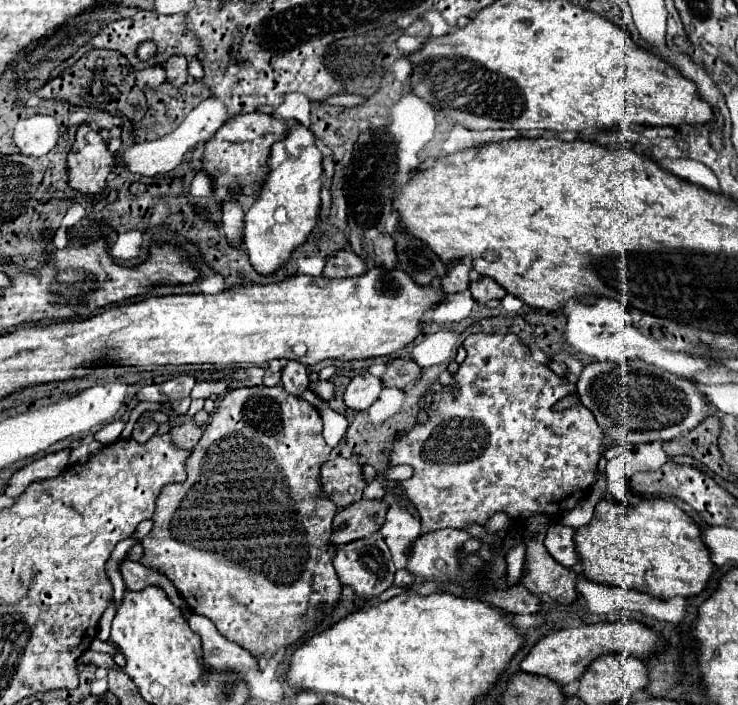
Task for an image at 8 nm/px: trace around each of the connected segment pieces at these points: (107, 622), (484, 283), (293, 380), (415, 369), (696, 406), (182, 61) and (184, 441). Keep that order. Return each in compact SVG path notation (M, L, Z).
M112 600L111 604L106 608L101 620L99 621L99 630L97 634L97 638L101 641L108 641L110 637L110 629L111 623L114 618L116 612L116 605L114 600Z
M479 278L479 280L473 280L471 286L469 286L473 298L479 302L479 304L487 304L491 300L501 300L507 292L503 286L499 286L493 278Z
M287 362L285 368L281 370L281 382L285 390L293 396L299 396L303 390L309 388L309 378L307 378L307 368L301 362Z
M395 358L387 362L387 370L381 376L383 386L393 386L399 390L405 390L415 384L415 380L421 376L421 368L413 360Z
M645 360L591 362L579 376L577 394L581 404L593 412L595 420L613 440L611 446L673 440L699 426L711 406L691 380L661 370Z
M171 56L165 62L165 70L167 70L167 82L173 86L183 86L187 82L187 58L185 56Z
M189 422L189 424L181 424L181 426L175 426L175 428L171 430L173 442L175 442L177 446L185 448L185 450L191 450L191 448L199 442L201 434L203 434L203 428L197 426L197 424L193 424L193 422Z

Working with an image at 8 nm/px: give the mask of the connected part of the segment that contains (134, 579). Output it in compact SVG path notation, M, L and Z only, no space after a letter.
M123 560L121 564L121 574L125 580L125 588L133 590L133 592L141 592L147 586L157 586L161 588L169 600L173 600L173 604L177 604L177 608L183 608L185 602L179 596L177 588L173 588L173 584L169 580L165 580L165 576L157 574L151 568L145 568L141 562L131 562L131 560Z

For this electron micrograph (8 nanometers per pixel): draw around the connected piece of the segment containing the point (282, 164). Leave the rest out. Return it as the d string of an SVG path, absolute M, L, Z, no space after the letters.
M305 126L291 128L285 140L273 144L269 160L271 172L255 204L245 214L245 252L261 276L269 276L287 264L291 252L305 244L315 230L321 206L321 158L317 138Z

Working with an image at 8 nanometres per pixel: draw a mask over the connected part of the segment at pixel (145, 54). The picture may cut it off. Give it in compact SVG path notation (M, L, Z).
M143 42L139 48L137 48L137 58L139 60L149 60L149 58L153 58L157 54L157 46L155 46L155 42Z

